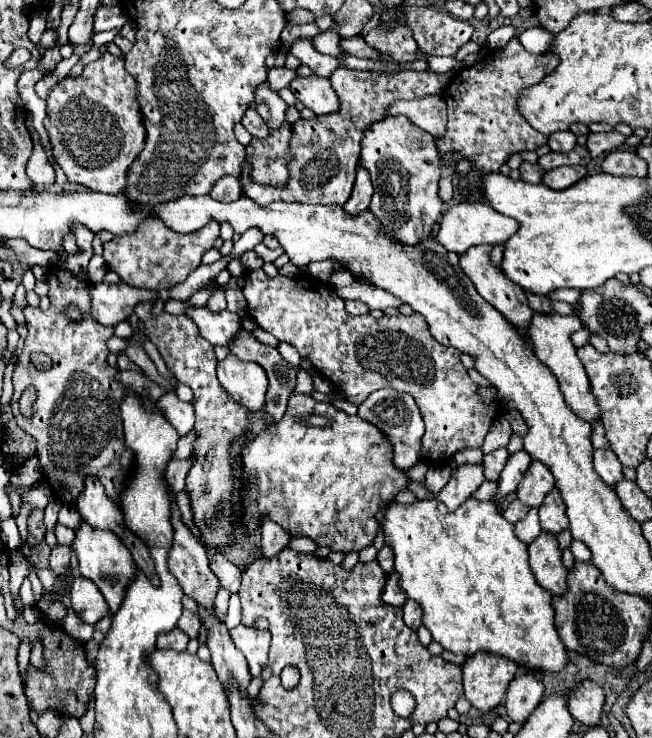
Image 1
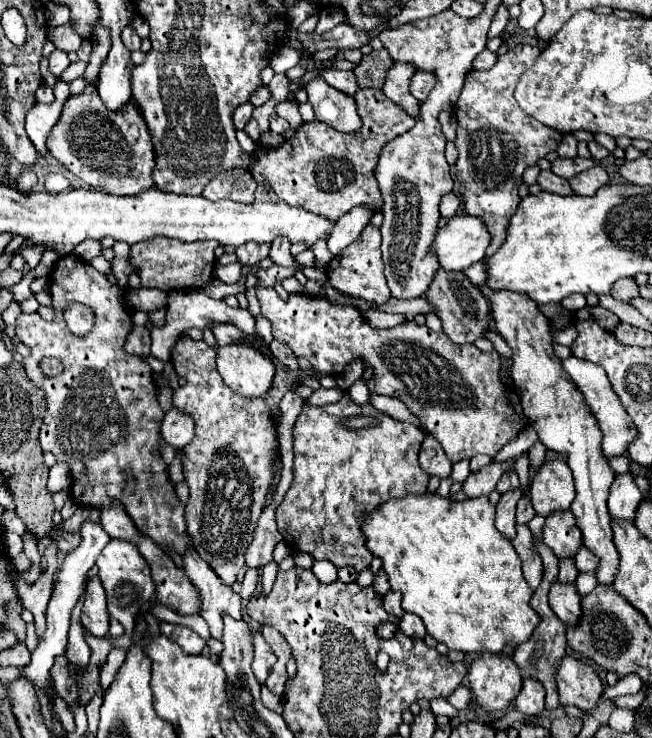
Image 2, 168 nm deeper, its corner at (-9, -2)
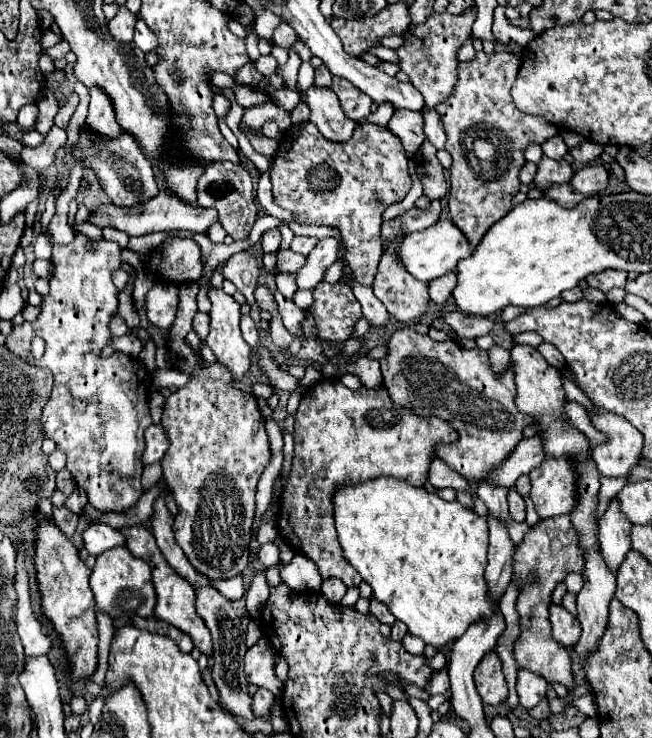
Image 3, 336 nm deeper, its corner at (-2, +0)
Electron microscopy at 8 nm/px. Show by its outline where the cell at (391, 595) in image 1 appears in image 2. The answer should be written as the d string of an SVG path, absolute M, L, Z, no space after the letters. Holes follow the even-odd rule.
M388 591L382 601L384 601L384 607L386 607L388 613L392 613L392 615L396 615L396 617L402 617L402 615L404 615L404 609L400 607L402 593L398 593L398 591Z

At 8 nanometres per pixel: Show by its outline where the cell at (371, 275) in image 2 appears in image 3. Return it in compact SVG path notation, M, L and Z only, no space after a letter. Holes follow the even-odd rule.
M297 123L291 125L281 141L279 149L273 157L271 165L271 183L273 183L273 197L275 203L295 215L295 221L301 225L329 225L337 227L343 235L343 243L347 247L345 263L351 267L355 281L361 285L373 285L373 279L377 275L377 265L383 253L381 247L381 215L383 211L401 199L411 189L411 177L409 177L409 159L405 155L405 149L397 135L393 135L385 127L377 127L373 123L359 123L355 127L355 133L345 143L333 143L327 141L319 129L311 123Z

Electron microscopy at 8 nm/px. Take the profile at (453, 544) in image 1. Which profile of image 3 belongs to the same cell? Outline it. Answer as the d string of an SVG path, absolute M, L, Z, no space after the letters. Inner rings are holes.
M377 477L367 483L353 483L353 485L339 485L333 493L333 519L335 519L335 529L337 529L337 539L343 549L343 557L361 573L363 581L367 581L373 589L373 595L377 601L385 603L387 609L393 613L393 617L401 623L407 625L409 635L421 637L425 643L433 647L443 647L447 643L453 643L459 639L467 627L483 617L489 617L493 613L493 601L487 599L487 587L485 587L485 565L487 565L487 519L479 517L473 509L463 507L459 501L443 501L435 493L427 493L425 487L415 487L407 481L401 479L391 479L391 477Z

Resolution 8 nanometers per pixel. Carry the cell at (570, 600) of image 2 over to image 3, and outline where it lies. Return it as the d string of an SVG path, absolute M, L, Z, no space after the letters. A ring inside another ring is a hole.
M551 605L549 613L551 613L549 621L553 625L555 641L561 643L563 647L573 647L581 635L581 625L579 625L577 617L567 613L561 605Z

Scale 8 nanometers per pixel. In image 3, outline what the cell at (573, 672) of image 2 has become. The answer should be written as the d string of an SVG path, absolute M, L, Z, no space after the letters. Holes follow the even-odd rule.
M569 515L539 521L535 527L531 527L525 533L525 541L521 541L521 545L515 545L511 581L519 589L515 609L519 613L519 627L521 627L521 633L513 645L515 661L519 667L545 677L549 683L559 681L565 687L573 685L571 659L565 647L551 637L549 599L557 583L561 583L569 573L583 573L583 567L585 567L585 557L581 553L577 531L573 529Z

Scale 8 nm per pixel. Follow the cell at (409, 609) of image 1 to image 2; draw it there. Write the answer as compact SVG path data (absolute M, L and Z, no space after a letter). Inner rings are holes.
M404 613L402 621L400 621L400 629L402 629L402 633L406 633L408 637L414 637L414 639L416 637L422 639L426 635L426 627L424 627L422 619L412 613Z

